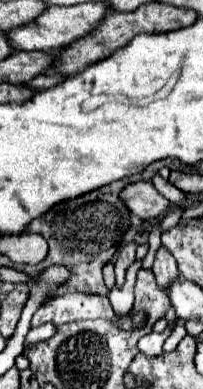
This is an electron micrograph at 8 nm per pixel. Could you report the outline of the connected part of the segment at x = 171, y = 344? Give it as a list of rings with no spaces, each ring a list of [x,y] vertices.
[[[177,326],[172,331],[171,335],[168,337],[168,339],[163,344],[163,351],[164,352],[171,352],[174,351],[180,341],[185,337],[187,334],[186,329],[184,326]]]

